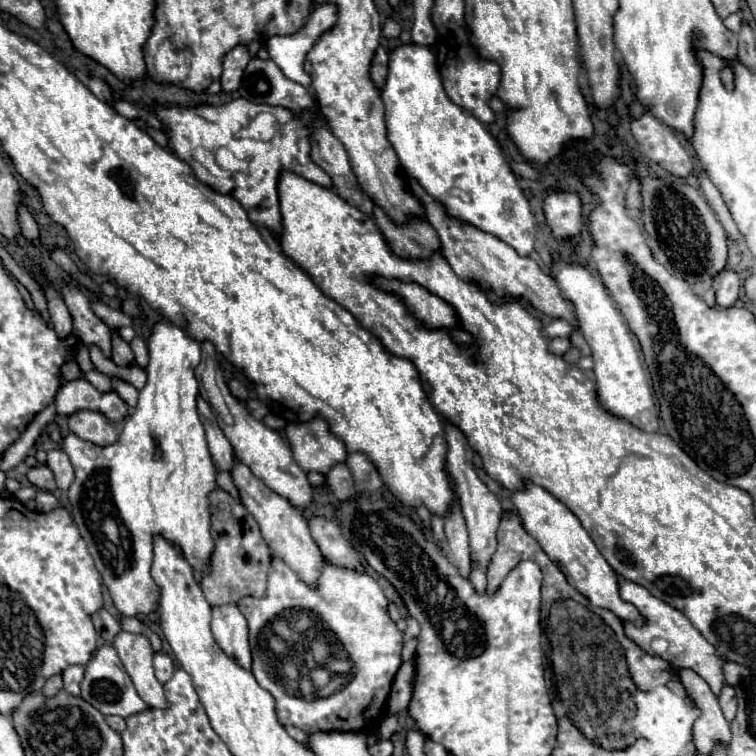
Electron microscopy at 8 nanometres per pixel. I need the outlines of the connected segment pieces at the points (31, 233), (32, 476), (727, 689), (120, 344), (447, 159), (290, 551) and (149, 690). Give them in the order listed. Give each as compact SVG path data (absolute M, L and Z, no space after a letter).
M23 204L17 206L17 222L19 222L19 228L21 228L23 236L25 236L27 240L31 240L33 244L39 244L39 230L37 230L37 222L33 220L33 216L29 214L29 210L27 210Z
M41 464L41 466L37 466L37 468L29 468L29 472L27 472L27 480L29 480L35 488L39 488L39 490L53 492L53 490L57 488L57 486L55 486L53 472L51 472L45 464Z
M723 686L721 694L719 694L719 704L721 704L721 710L727 718L727 722L731 722L735 718L735 712L737 712L737 700L735 700L735 690L731 686Z
M115 329L111 331L112 360L118 366L126 366L134 360L133 351L128 342L120 338Z
M401 44L391 50L391 60L387 64L387 80L381 90L381 100L385 104L389 142L397 152L403 170L417 178L417 182L443 206L451 216L457 216L483 232L489 232L517 250L519 256L529 256L535 244L535 218L527 198L523 196L517 178L495 138L487 128L465 108L453 104L441 84L441 74L437 68L435 54L429 46L421 44Z
M235 458L235 468L231 468L231 478L233 478L235 488L239 490L239 498L241 498L243 506L251 512L251 516L255 516L255 520L261 528L261 536L263 536L263 540L267 540L267 546L271 548L271 552L275 556L279 556L289 568L293 568L303 582L315 584L321 574L321 568L323 568L323 554L319 552L317 544L311 540L307 520L303 518L303 514L287 498L269 490L237 458Z
M121 630L113 638L113 648L117 650L139 696L151 708L167 708L163 686L153 674L153 648L149 644L149 638L143 634L129 634Z

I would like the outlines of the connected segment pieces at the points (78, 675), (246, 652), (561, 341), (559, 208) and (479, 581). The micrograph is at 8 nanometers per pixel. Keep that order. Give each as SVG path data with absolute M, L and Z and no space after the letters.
M67 666L63 670L63 682L65 682L65 690L73 696L79 696L79 684L83 680L83 672L85 672L85 666Z
M235 604L213 606L211 630L225 654L233 656L243 668L251 668L251 650L247 640L247 620Z
M551 338L551 340L549 340L549 350L555 352L557 356L565 354L569 348L571 348L571 342L569 342L567 338Z
M559 192L545 200L545 218L557 238L577 238L581 232L581 200L575 194Z
M471 562L471 574L469 574L469 580L471 580L471 584L475 586L477 592L485 592L485 586L487 586L485 572L477 566L477 562Z

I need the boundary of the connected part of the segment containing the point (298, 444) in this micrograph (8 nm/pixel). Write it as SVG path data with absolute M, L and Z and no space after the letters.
M323 418L289 422L285 432L293 450L293 458L305 472L315 470L327 474L335 462L343 462L347 458L345 444L331 434L329 424Z

